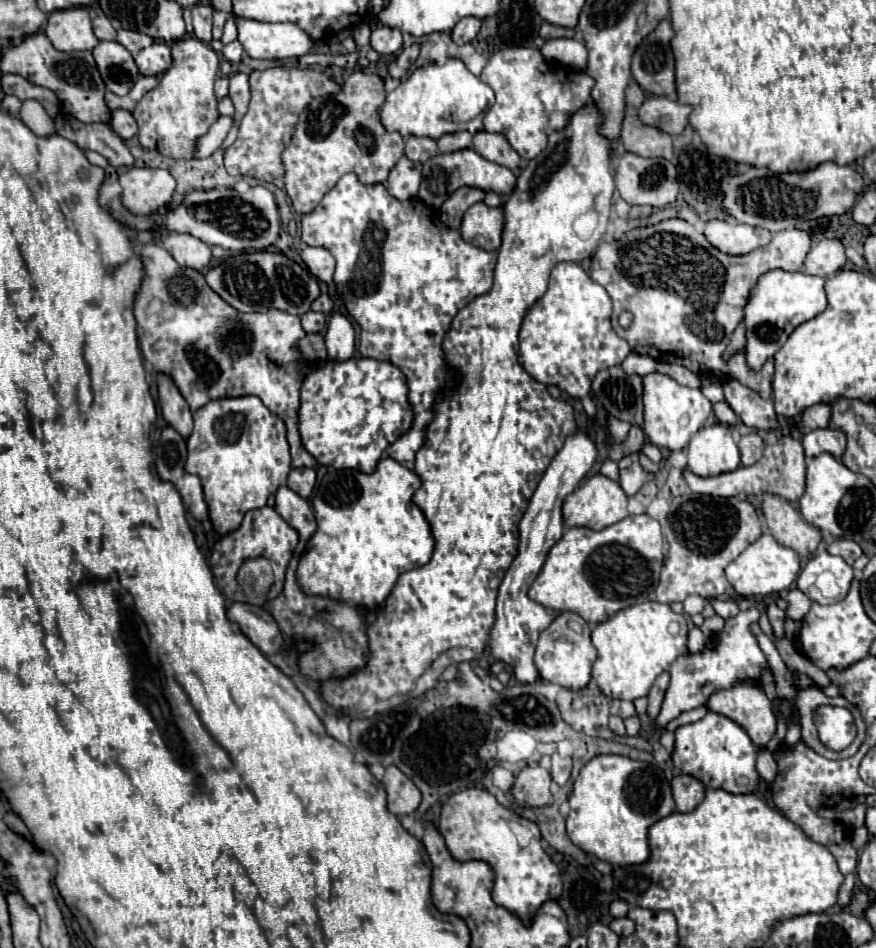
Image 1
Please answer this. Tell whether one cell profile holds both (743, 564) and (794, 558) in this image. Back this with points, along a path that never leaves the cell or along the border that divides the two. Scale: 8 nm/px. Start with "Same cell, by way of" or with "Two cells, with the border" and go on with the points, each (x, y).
Same cell, by way of (786, 568)

